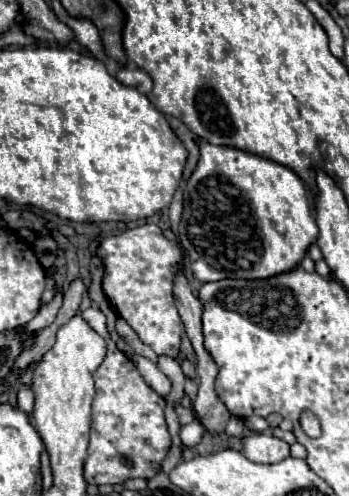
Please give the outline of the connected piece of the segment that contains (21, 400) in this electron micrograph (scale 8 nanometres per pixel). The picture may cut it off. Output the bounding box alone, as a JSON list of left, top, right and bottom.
[16,384,34,414]

